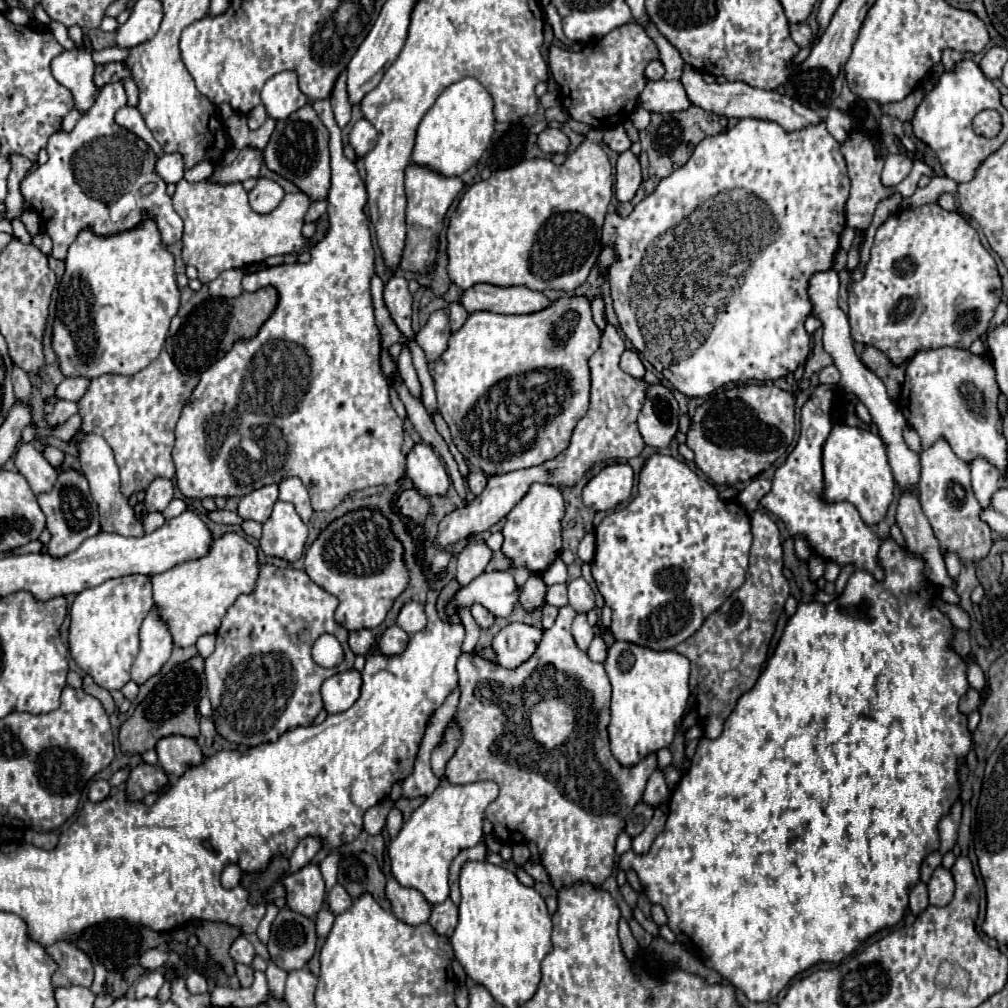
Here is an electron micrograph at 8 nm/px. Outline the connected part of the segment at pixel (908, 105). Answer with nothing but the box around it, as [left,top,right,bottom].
[880,90,924,122]

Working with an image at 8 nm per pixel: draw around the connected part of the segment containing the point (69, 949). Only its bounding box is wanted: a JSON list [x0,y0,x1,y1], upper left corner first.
[46,942,94,986]

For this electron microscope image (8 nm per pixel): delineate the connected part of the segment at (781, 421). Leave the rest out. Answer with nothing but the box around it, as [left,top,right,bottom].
[686,384,794,484]

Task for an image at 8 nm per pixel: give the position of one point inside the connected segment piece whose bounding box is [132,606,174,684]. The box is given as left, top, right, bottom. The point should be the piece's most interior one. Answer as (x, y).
(156, 643)

